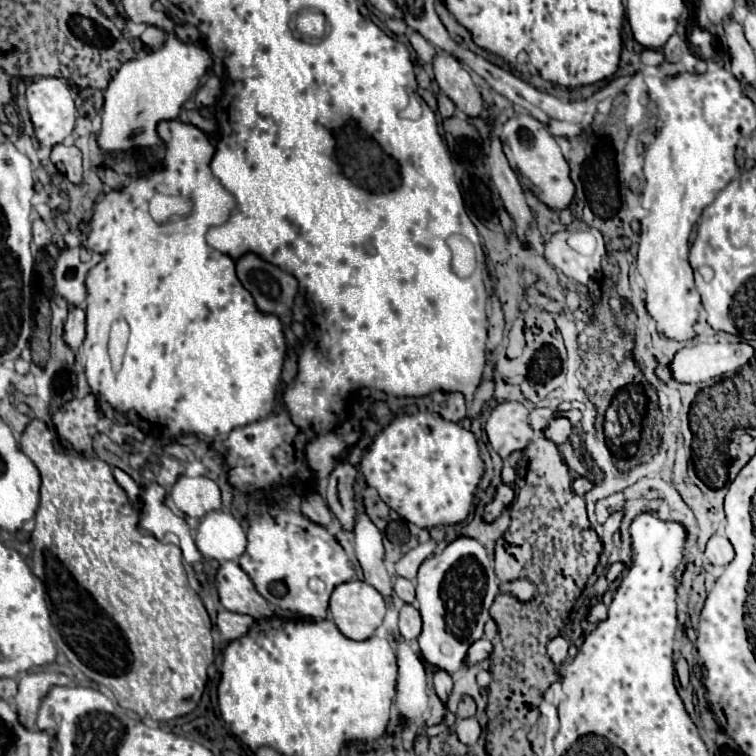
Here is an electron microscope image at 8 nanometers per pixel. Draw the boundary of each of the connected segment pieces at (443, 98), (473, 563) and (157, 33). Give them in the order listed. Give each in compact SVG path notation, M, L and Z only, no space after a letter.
M439 93L439 95L437 95L437 103L439 103L439 113L441 113L441 117L451 117L451 115L455 113L455 105L453 105L453 101L451 101L447 95Z
M461 535L453 539L439 555L427 557L427 561L423 561L423 565L417 571L417 601L423 619L423 631L417 637L417 641L425 661L429 665L447 669L447 673L463 669L463 657L467 655L469 645L483 637L483 625L489 619L489 607L497 593L499 593L499 583L493 571L493 561L489 559L485 547L477 539Z
M147 25L147 29L145 29L143 35L141 35L141 41L143 41L149 49L159 49L159 47L163 47L163 45L165 45L165 39L167 39L165 31L159 29L159 27L153 27L153 25Z

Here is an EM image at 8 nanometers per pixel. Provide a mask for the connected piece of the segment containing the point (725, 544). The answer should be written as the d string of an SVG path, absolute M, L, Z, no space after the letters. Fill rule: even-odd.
M715 537L715 541L707 543L707 559L713 561L713 563L719 563L719 565L727 565L731 559L733 559L733 551L729 549L729 541L725 537Z

